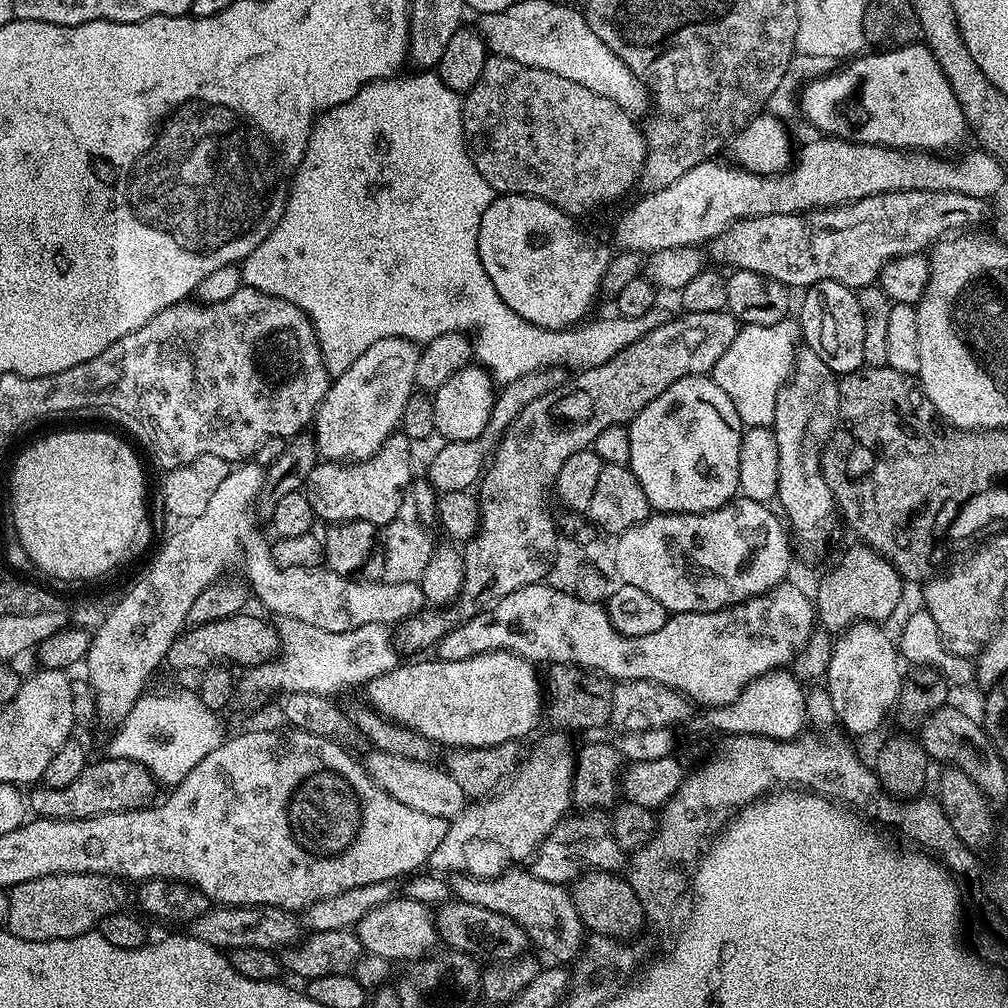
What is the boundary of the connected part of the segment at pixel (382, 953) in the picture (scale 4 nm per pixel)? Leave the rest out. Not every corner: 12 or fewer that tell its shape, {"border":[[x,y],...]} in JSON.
{"border":[[421,900],[382,902],[355,924],[367,955],[421,959],[438,944]]}

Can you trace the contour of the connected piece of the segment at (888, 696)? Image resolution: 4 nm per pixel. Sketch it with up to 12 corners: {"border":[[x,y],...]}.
{"border":[[876,622],[835,637],[839,727],[868,736],[897,707],[898,644]]}

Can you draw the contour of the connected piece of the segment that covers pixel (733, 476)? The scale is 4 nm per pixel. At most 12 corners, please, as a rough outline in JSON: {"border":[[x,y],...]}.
{"border":[[711,375],[627,425],[649,509],[698,514],[739,493],[746,426]]}

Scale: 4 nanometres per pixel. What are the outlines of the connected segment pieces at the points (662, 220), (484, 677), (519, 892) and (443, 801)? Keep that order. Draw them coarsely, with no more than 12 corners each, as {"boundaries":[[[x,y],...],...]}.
{"boundaries":[[[820,138],[759,176],[713,158],[621,218],[626,252],[883,192],[989,198],[1005,165]],[[513,652],[397,663],[366,685],[445,749],[523,741],[545,711]],[[530,870],[456,874],[455,899],[506,914],[553,961],[586,947],[571,891]],[[375,750],[362,760],[390,798],[446,821],[464,811],[443,767]]]}

